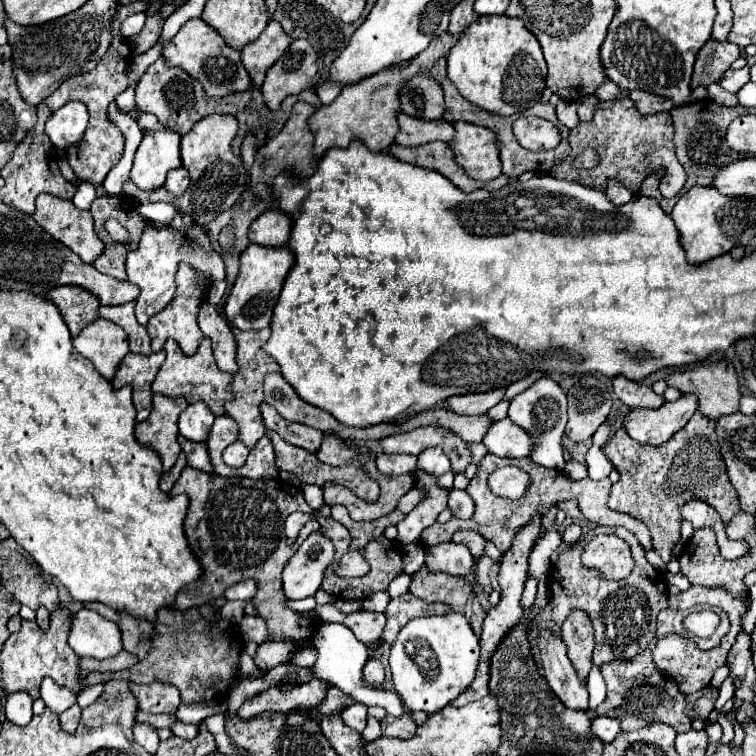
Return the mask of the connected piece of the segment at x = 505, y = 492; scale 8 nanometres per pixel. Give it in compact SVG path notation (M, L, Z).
M507 466L507 468L499 468L491 474L489 478L489 486L497 496L505 496L505 498L521 498L529 486L529 474L525 474L519 468Z

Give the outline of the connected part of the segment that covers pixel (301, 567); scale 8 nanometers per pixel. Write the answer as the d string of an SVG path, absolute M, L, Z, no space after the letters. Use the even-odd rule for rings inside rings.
M311 532L299 546L283 570L283 592L289 600L315 596L325 578L327 566L333 562L335 546L321 532Z

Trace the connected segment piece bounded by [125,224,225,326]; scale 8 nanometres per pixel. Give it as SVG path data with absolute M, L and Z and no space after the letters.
M149 224L145 226L149 228L149 232L143 232L141 240L139 240L139 248L127 254L127 276L129 282L139 286L141 294L137 298L137 306L135 306L135 314L137 320L147 326L149 318L153 314L157 314L159 310L163 310L169 300L175 294L175 272L179 262L189 262L195 270L207 274L211 278L211 282L223 280L225 278L225 262L223 258L213 250L209 236L205 230L201 230L201 226L185 226L183 230L175 230L171 226L161 226L161 224Z

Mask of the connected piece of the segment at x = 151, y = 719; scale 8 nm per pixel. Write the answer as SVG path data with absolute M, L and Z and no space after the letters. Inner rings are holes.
M141 710L137 712L136 720L137 723L145 722L157 729L162 729L162 728L171 729L172 725L178 721L175 715L169 715L169 714L153 715L153 714L147 714Z

